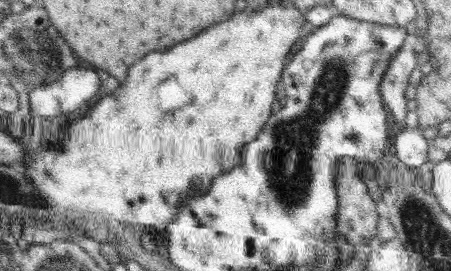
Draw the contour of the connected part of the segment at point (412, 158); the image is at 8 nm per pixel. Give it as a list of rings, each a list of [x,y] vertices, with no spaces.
[[[404,128],[394,138],[396,156],[412,169],[419,169],[427,162],[428,140],[420,128]]]

